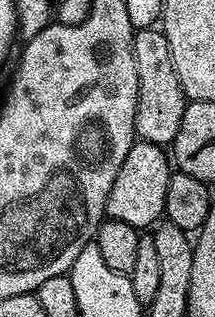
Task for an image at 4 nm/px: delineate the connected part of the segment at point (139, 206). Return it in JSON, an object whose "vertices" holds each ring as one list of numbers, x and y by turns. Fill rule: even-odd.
{"vertices":[[137,141,133,149,125,153,125,161,117,164,119,172,113,175,113,189,107,194,106,218,125,221,125,225,140,229,150,228,164,218,165,193,169,189,173,163,168,152,166,155,163,151,166,150,160,144]]}

